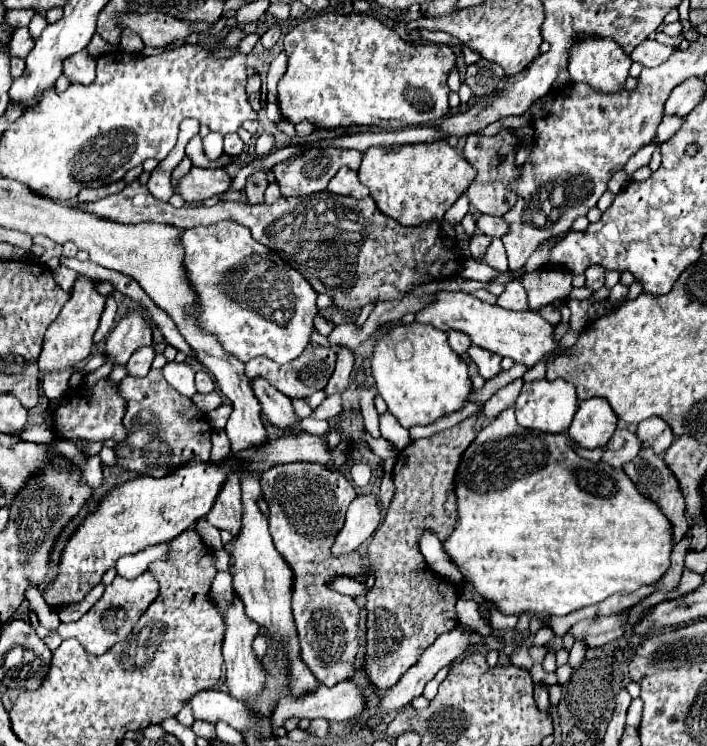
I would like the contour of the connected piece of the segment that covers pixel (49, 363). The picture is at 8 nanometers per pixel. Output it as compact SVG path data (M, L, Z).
M80 275L74 289L72 289L70 299L62 307L56 321L48 327L46 337L44 337L44 347L42 347L42 353L40 353L40 359L38 359L38 367L40 367L42 375L74 367L76 363L84 361L90 355L90 351L94 347L92 337L98 329L98 321L100 321L100 315L104 311L104 301L106 301L94 289L94 283L96 283L94 279L88 279L88 277Z

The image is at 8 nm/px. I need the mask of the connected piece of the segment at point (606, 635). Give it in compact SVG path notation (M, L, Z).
M610 615L610 617L598 617L596 623L590 619L578 621L570 631L574 633L576 639L584 639L590 647L602 647L614 639L620 639L624 633L626 621L620 619L620 615Z

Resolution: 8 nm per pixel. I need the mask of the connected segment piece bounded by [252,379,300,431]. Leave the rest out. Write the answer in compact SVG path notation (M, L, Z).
M254 379L252 389L254 389L254 395L258 397L258 401L262 403L262 413L266 415L266 419L272 425L276 425L284 431L292 431L300 423L300 417L294 413L290 397L276 391L264 379Z

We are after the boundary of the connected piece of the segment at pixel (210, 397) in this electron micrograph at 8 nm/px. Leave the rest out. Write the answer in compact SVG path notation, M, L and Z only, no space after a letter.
M212 391L212 393L208 393L208 395L196 393L196 395L192 397L192 401L194 401L194 405L196 405L200 411L212 411L212 409L216 409L216 407L222 403L222 397L220 397L216 391Z

